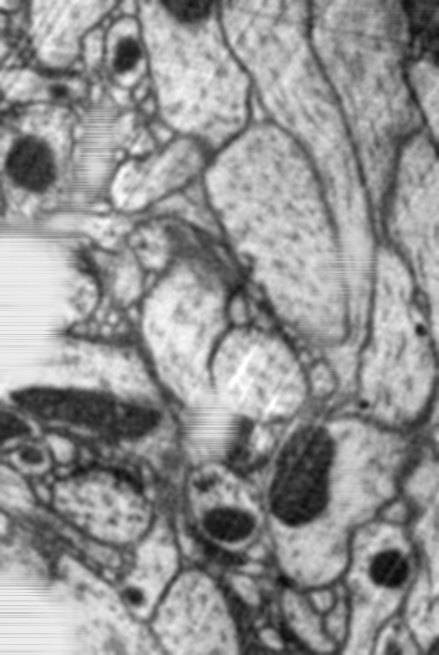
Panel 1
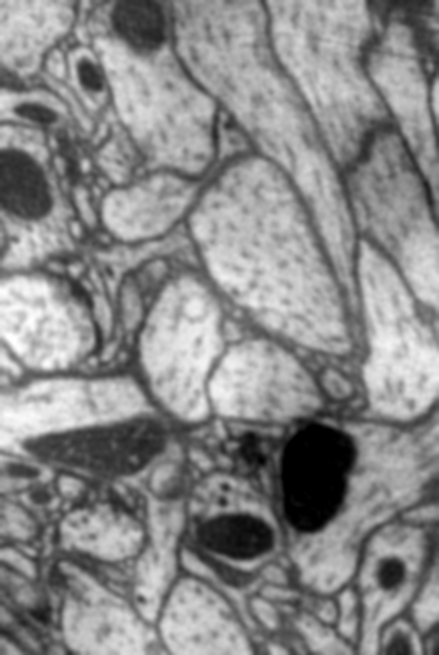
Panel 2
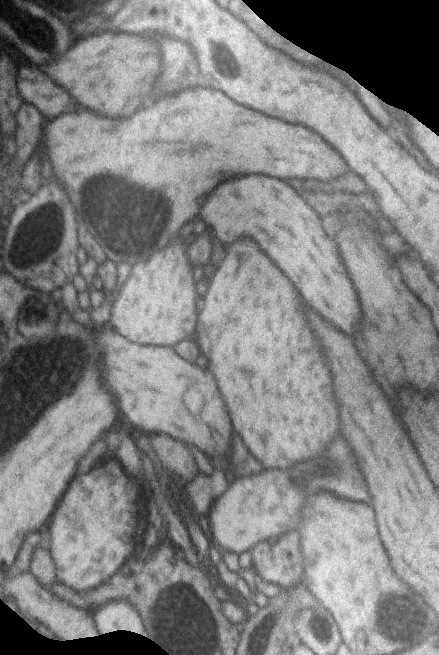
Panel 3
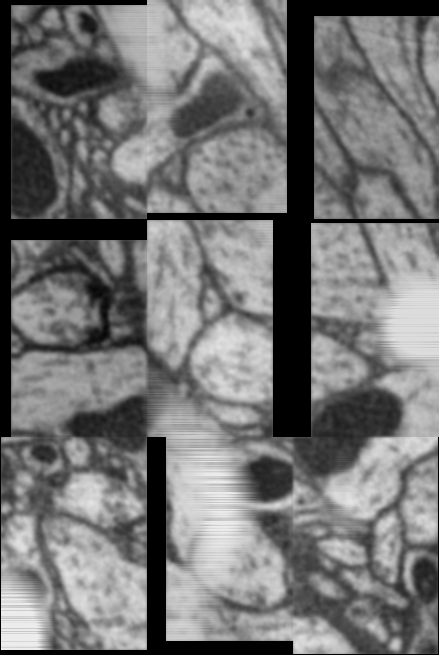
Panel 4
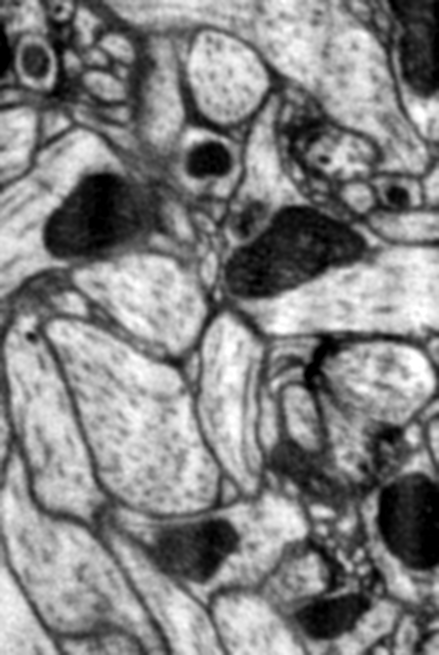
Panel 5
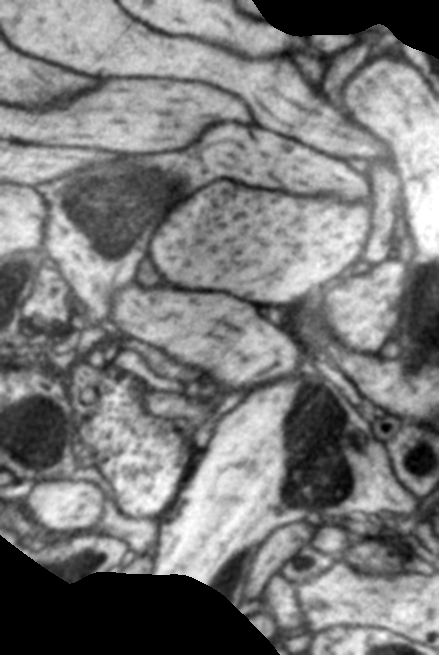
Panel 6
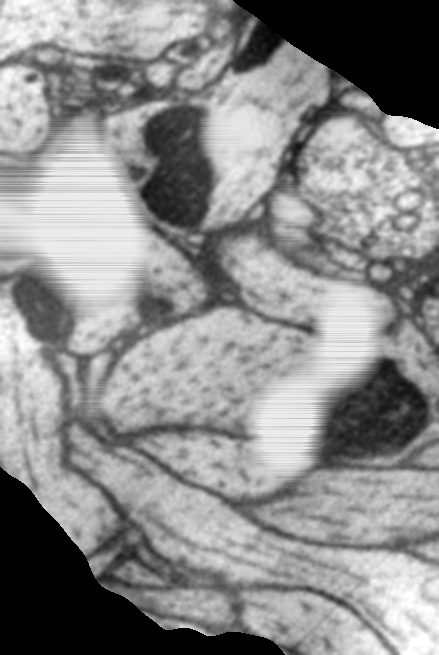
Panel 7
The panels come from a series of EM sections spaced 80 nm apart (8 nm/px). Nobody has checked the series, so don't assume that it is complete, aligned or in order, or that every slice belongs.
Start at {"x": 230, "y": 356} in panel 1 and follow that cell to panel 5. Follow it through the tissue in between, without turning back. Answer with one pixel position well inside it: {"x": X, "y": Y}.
{"x": 151, "y": 298}

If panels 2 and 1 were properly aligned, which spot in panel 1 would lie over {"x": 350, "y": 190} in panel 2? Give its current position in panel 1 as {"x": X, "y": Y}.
{"x": 373, "y": 176}

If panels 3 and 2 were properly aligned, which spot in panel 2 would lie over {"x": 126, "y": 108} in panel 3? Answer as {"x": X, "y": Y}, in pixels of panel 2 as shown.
{"x": 393, "y": 528}

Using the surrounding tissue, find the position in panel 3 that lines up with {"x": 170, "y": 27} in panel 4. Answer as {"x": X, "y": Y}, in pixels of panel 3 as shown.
{"x": 373, "y": 542}

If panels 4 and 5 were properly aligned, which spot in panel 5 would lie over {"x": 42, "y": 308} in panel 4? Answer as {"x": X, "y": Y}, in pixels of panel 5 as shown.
{"x": 410, "y": 384}

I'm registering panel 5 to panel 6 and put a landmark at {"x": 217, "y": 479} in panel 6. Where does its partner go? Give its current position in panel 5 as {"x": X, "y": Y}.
{"x": 357, "y": 311}

